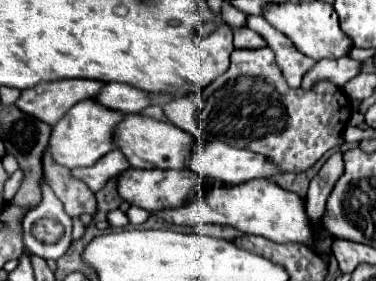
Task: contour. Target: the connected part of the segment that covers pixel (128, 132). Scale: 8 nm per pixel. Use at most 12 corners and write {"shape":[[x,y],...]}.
{"shape":[[144,115],[116,129],[136,169],[186,169],[194,135]]}

